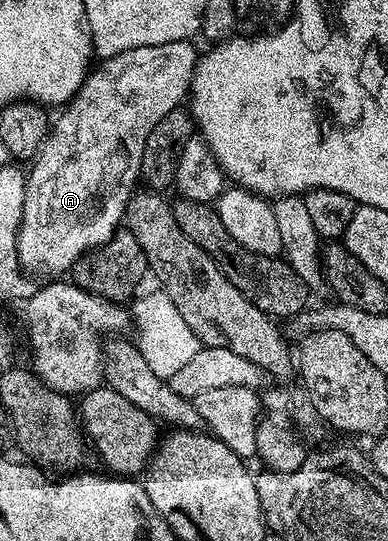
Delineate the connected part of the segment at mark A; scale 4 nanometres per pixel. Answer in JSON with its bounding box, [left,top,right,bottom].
[17,41,199,275]

